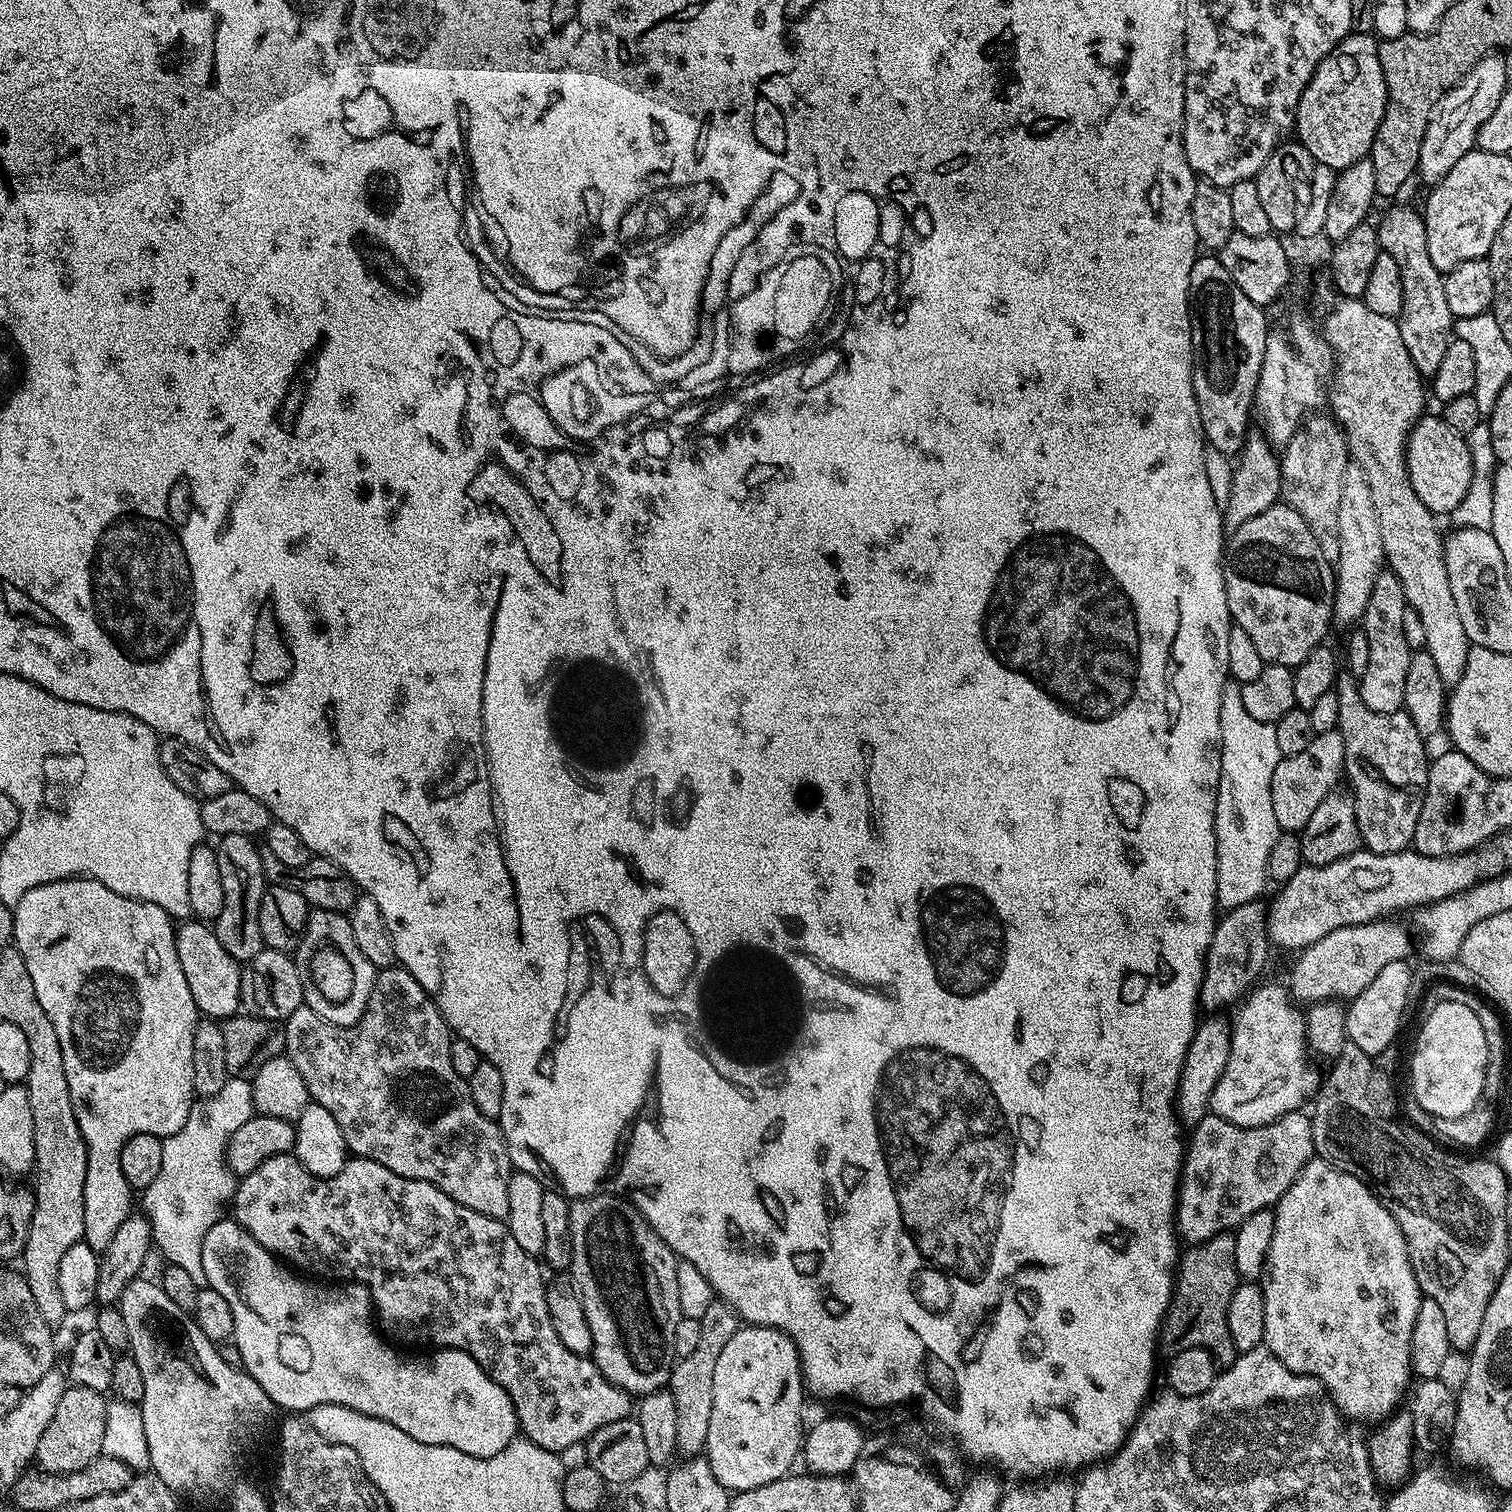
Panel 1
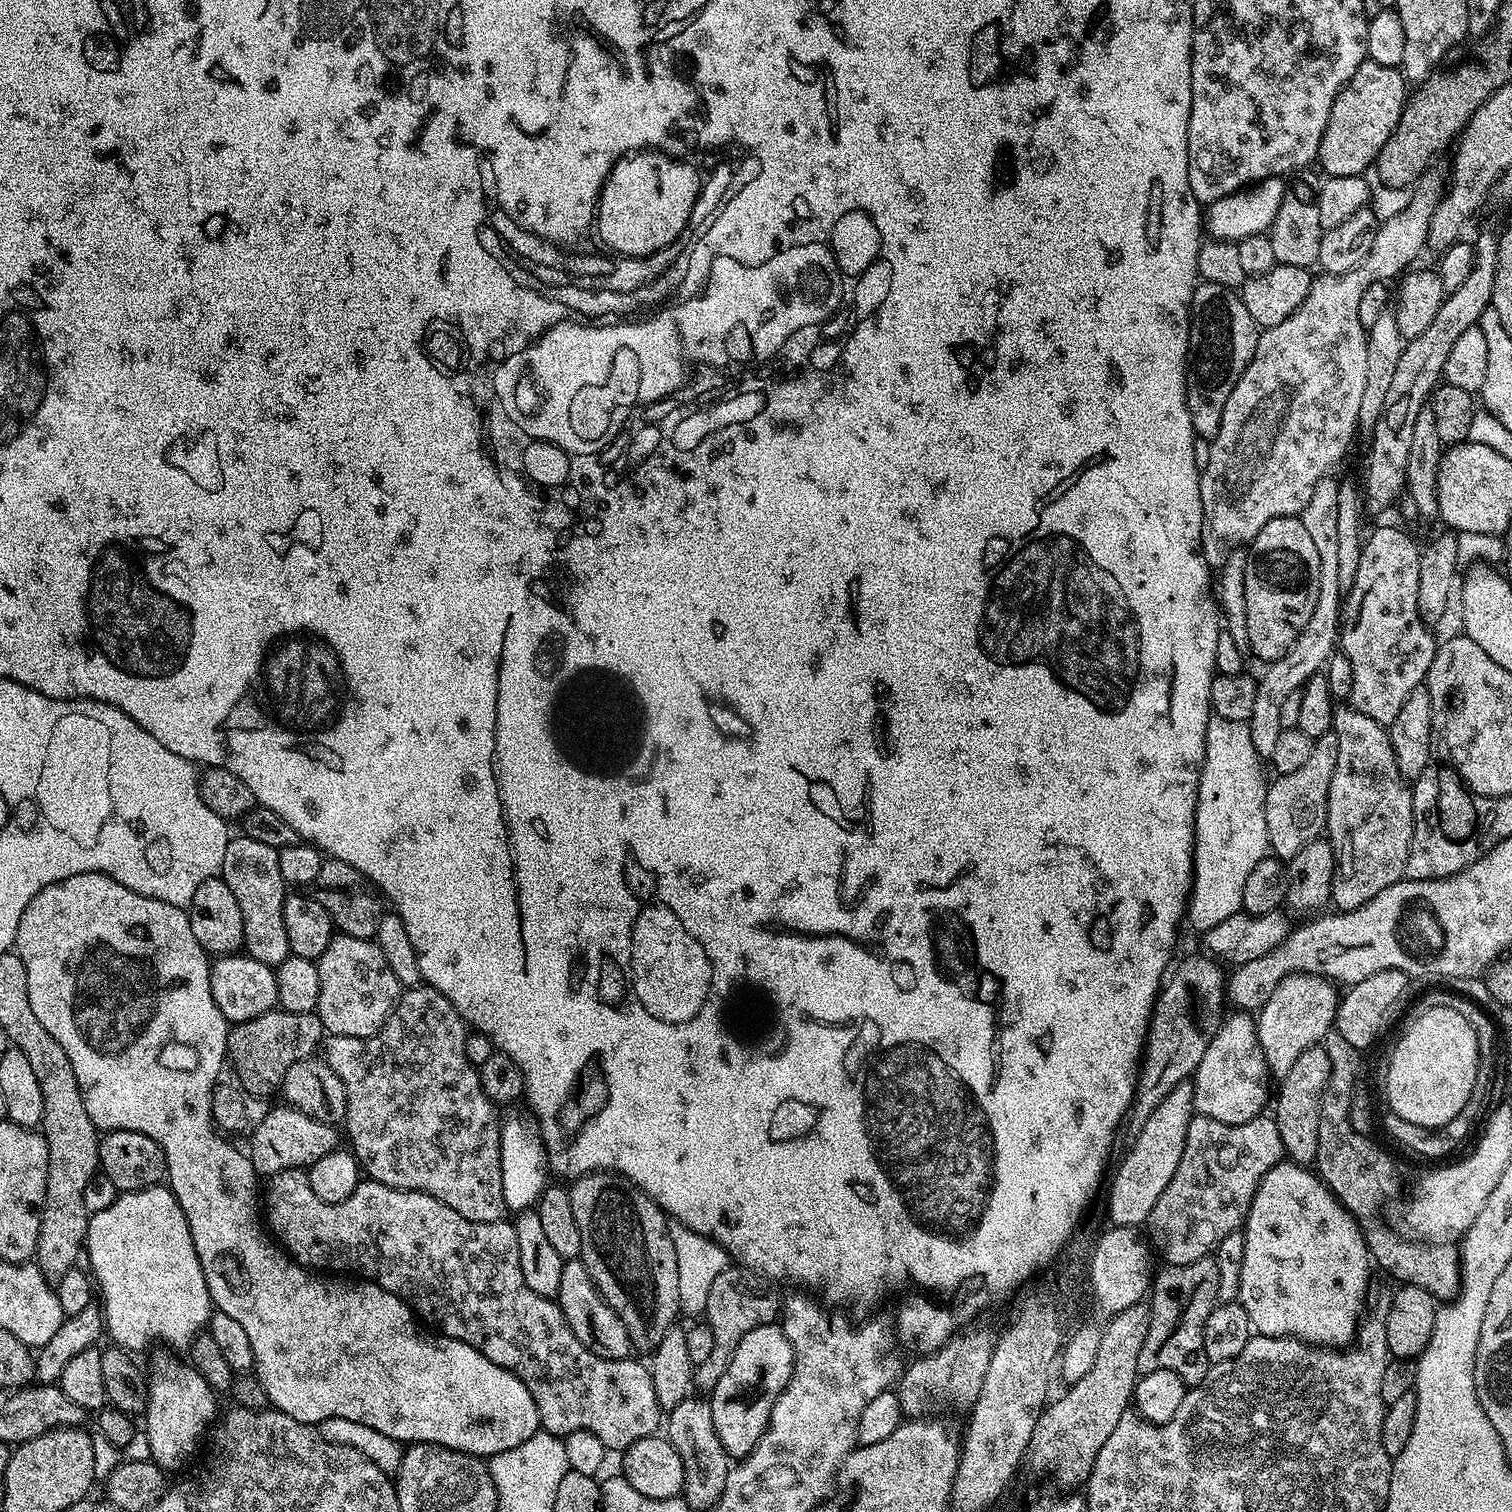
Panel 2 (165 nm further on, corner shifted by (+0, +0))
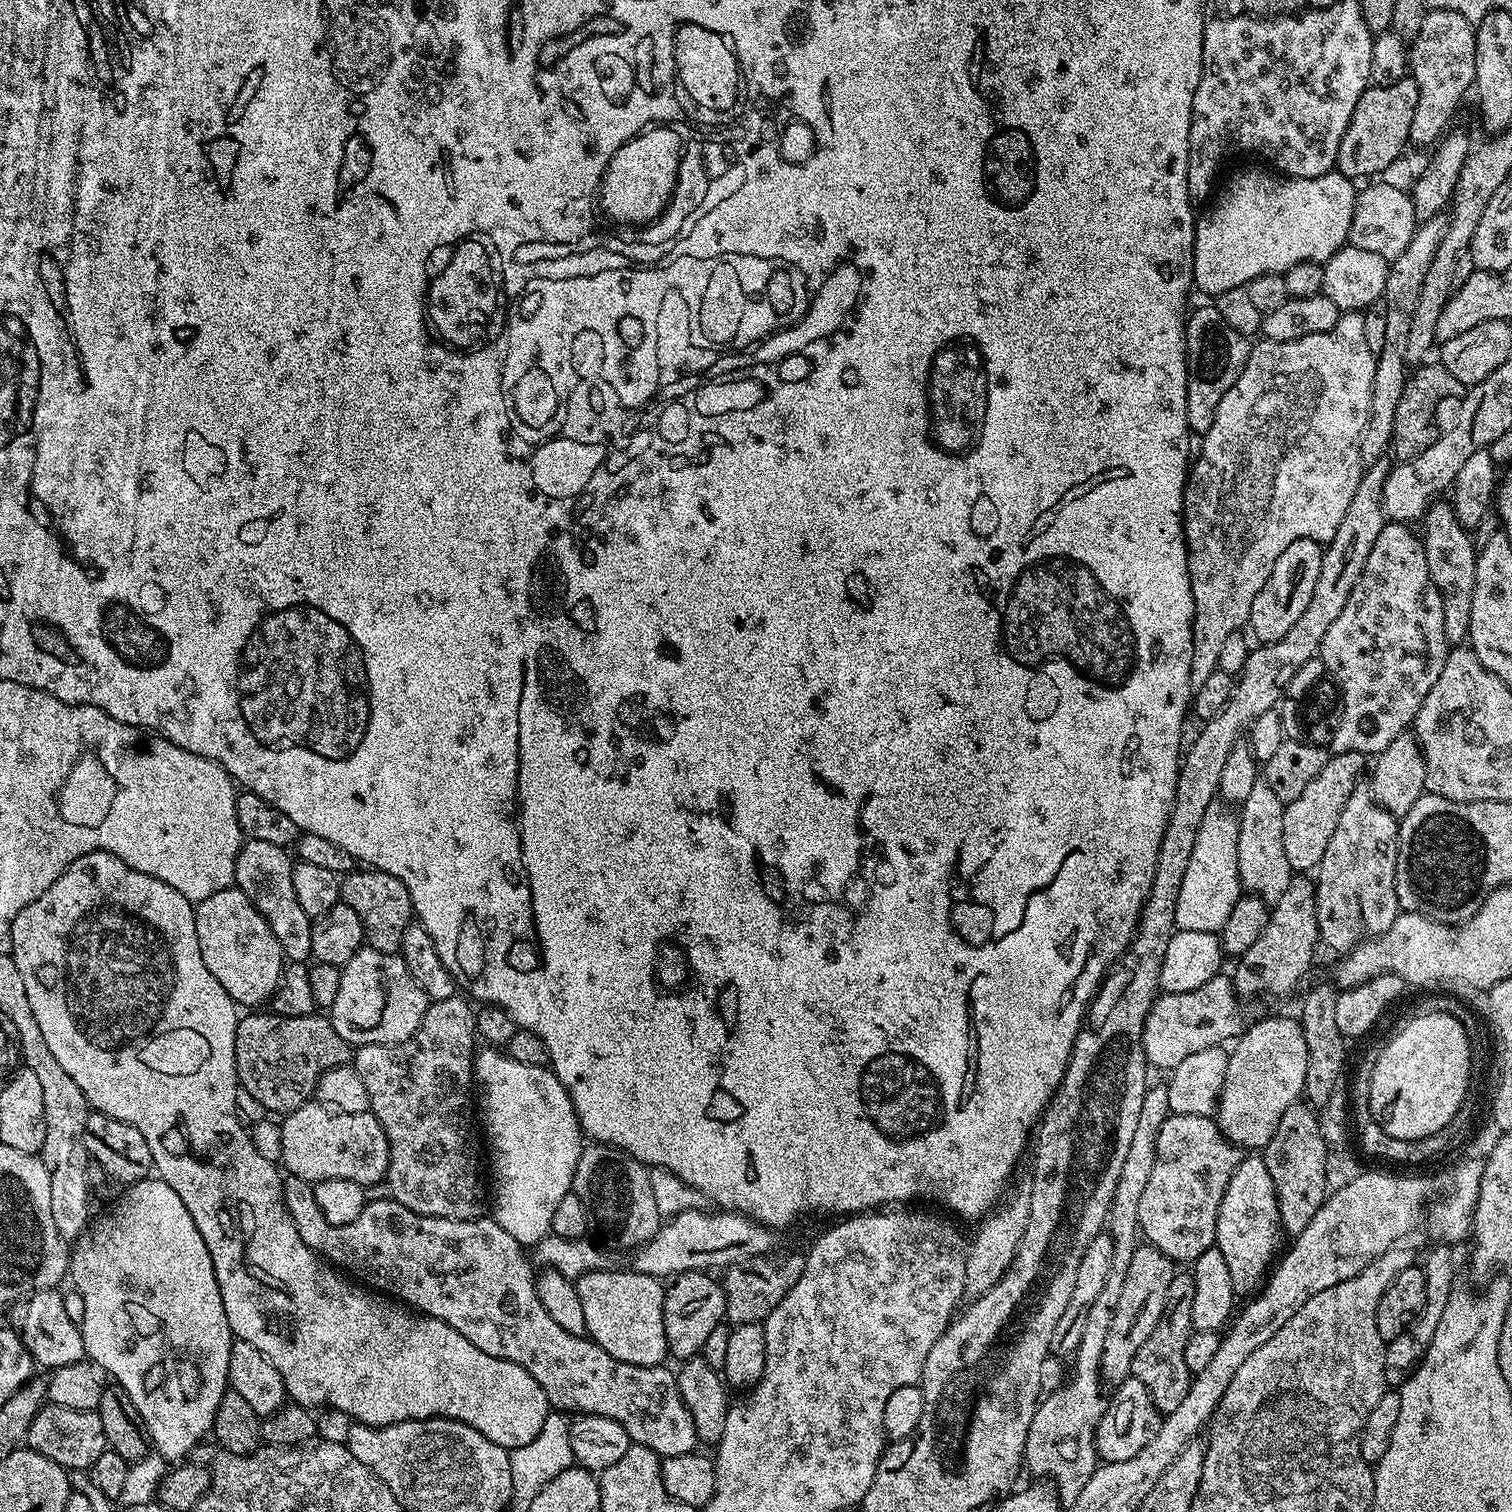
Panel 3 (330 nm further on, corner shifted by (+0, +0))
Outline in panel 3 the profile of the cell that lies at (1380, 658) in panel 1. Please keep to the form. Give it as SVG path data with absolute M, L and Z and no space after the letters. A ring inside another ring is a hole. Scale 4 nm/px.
M1404 522L1385 523L1382 534L1378 534L1378 538L1374 541L1374 550L1370 550L1370 558L1366 558L1362 578L1358 578L1354 590L1350 590L1350 598L1346 601L1342 614L1338 614L1338 618L1330 625L1330 630L1326 630L1326 638L1322 638L1320 643L1319 659L1324 661L1327 675L1336 679L1336 684L1340 687L1340 696L1344 699L1344 704L1342 703L1340 708L1340 721L1334 730L1334 742L1330 746L1333 753L1362 752L1365 757L1372 758L1376 753L1386 750L1386 746L1390 746L1390 742L1394 742L1398 734L1409 731L1416 723L1416 715L1426 694L1430 694L1434 682L1438 682L1438 674L1442 674L1442 666L1448 657L1450 645L1444 629L1444 599L1438 586L1432 581L1430 566L1426 562L1423 539L1417 533L1415 536L1408 528L1411 527Z

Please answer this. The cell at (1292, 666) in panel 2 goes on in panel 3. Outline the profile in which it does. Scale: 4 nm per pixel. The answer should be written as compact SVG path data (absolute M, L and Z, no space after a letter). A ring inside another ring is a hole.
M1259 778L1254 782L1254 788L1248 794L1248 798L1239 805L1238 819L1240 829L1238 830L1238 874L1240 883L1251 895L1258 896L1267 902L1275 902L1286 894L1286 886L1290 886L1294 869L1286 858L1286 849L1282 846L1282 814L1284 813L1285 801L1274 794L1264 779Z

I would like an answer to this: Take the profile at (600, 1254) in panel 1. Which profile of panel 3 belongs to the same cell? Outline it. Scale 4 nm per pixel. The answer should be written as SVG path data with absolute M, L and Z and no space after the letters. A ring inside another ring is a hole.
M595 1142L581 1147L572 1191L582 1198L589 1225L610 1247L635 1250L652 1240L659 1230L662 1217L654 1203L654 1190L650 1190L648 1174L649 1169L645 1165L627 1156L620 1148Z

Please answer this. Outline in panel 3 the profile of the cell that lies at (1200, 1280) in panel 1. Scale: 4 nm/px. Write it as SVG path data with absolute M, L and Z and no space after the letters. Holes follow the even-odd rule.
M1173 1275L1168 1291L1168 1301L1164 1307L1162 1318L1158 1326L1154 1326L1154 1334L1134 1354L1131 1379L1142 1382L1150 1394L1156 1411L1167 1414L1178 1410L1182 1398L1192 1389L1194 1374L1186 1366L1186 1342L1194 1331L1192 1327L1192 1315L1194 1314L1194 1290L1196 1289L1195 1275Z

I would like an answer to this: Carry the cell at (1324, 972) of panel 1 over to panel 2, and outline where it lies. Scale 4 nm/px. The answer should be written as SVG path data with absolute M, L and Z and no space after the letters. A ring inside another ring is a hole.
M1297 972L1296 975L1287 976L1282 982L1278 982L1278 986L1267 1002L1258 1009L1255 1017L1260 1049L1273 1077L1284 1077L1303 1051L1319 1045L1333 1031L1339 1005L1337 985L1323 976Z

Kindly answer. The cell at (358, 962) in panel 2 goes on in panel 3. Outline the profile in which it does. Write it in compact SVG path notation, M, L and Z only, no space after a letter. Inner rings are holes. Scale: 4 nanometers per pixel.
M362 946L340 968L340 981L338 982L338 998L334 998L330 1009L330 1019L334 1030L348 1044L359 1046L362 1044L401 1044L418 1030L418 1022L426 1014L430 1001L426 994L422 994L422 986L410 978L410 970L406 970L406 962L400 955L391 956L382 950Z

